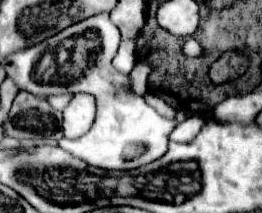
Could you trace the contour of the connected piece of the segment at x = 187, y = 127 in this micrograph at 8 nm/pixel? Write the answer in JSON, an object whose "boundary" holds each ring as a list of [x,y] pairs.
{"boundary":[[[195,113],[195,116],[177,123],[177,127],[169,135],[169,139],[177,141],[177,143],[189,143],[201,131],[203,123],[205,123],[204,117],[199,113]]]}

